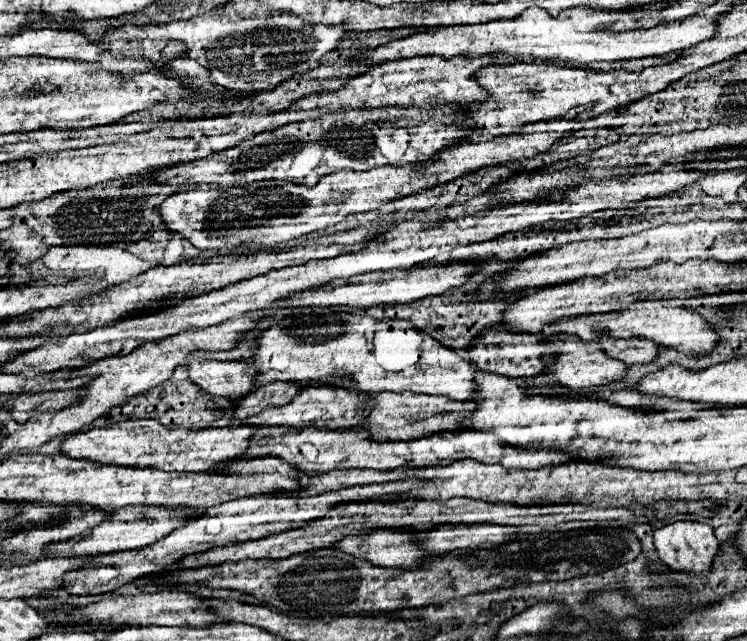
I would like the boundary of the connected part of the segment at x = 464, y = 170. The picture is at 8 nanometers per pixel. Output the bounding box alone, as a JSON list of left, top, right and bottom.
[160,119,570,249]

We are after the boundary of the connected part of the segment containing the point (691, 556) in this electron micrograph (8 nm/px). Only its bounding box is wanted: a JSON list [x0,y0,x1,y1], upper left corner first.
[654,521,718,573]

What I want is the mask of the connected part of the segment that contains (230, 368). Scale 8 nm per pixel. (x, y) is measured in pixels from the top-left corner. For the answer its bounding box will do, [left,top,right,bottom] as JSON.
[188,361,256,399]

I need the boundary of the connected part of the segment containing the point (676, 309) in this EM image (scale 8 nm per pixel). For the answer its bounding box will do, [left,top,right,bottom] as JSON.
[542,299,718,357]

